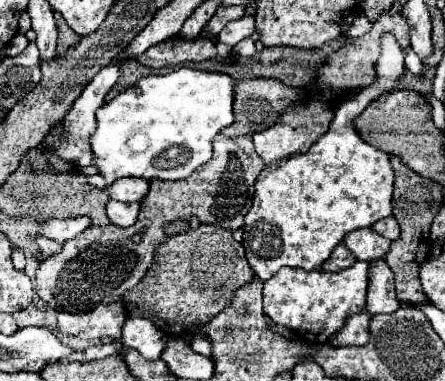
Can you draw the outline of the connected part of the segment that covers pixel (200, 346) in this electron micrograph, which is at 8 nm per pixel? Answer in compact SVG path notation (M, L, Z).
M195 336L193 342L191 342L191 348L193 348L197 354L205 354L205 356L211 354L211 342L207 340L207 336Z

